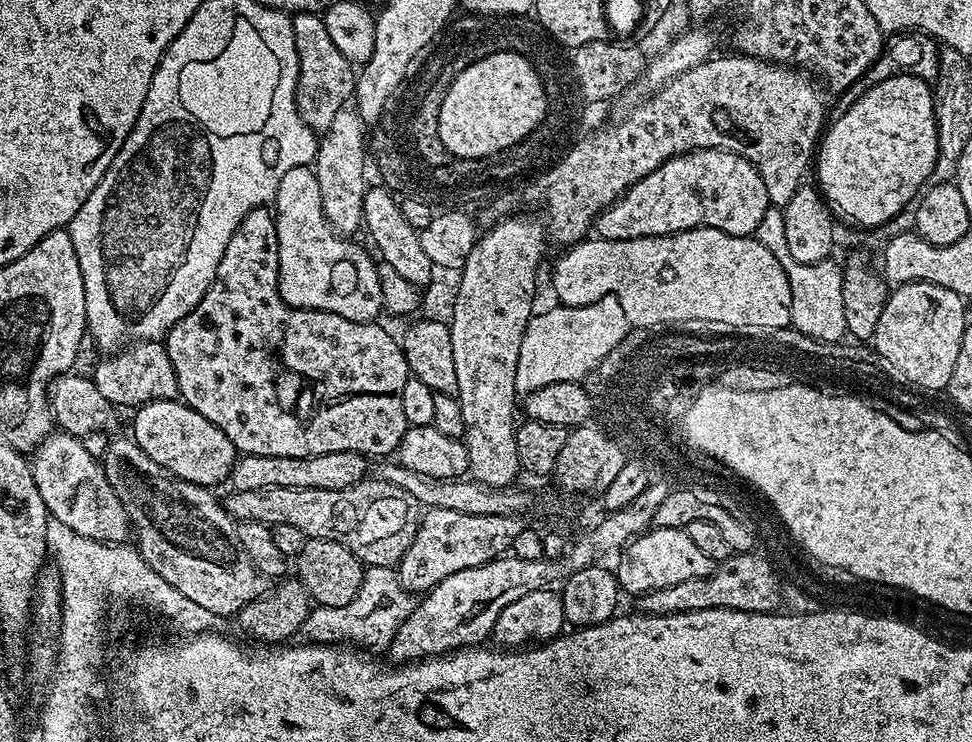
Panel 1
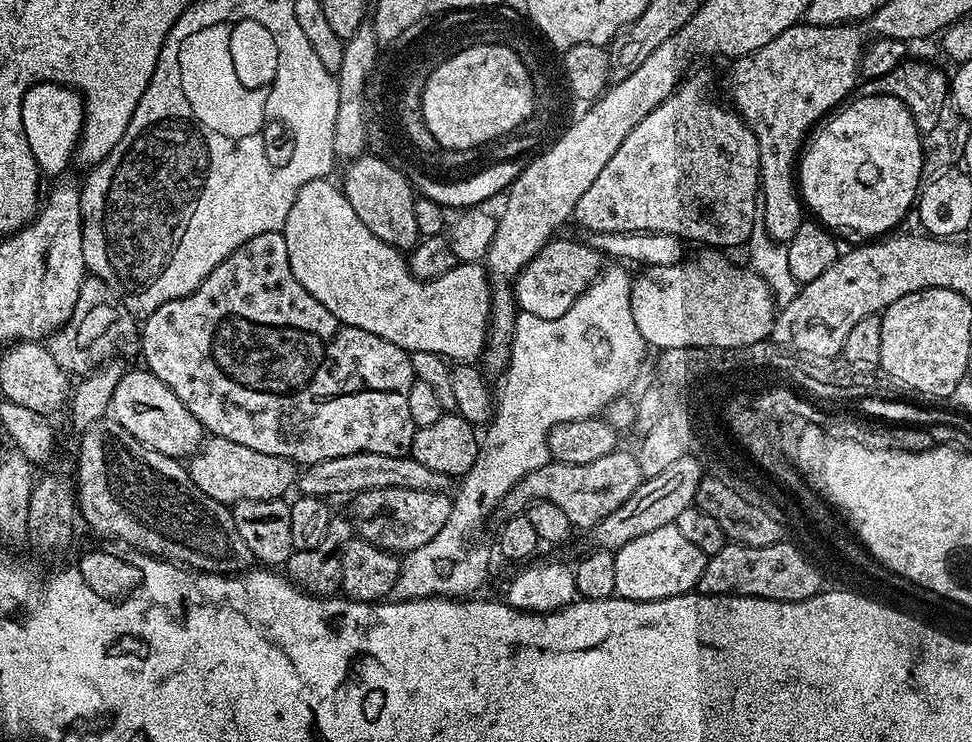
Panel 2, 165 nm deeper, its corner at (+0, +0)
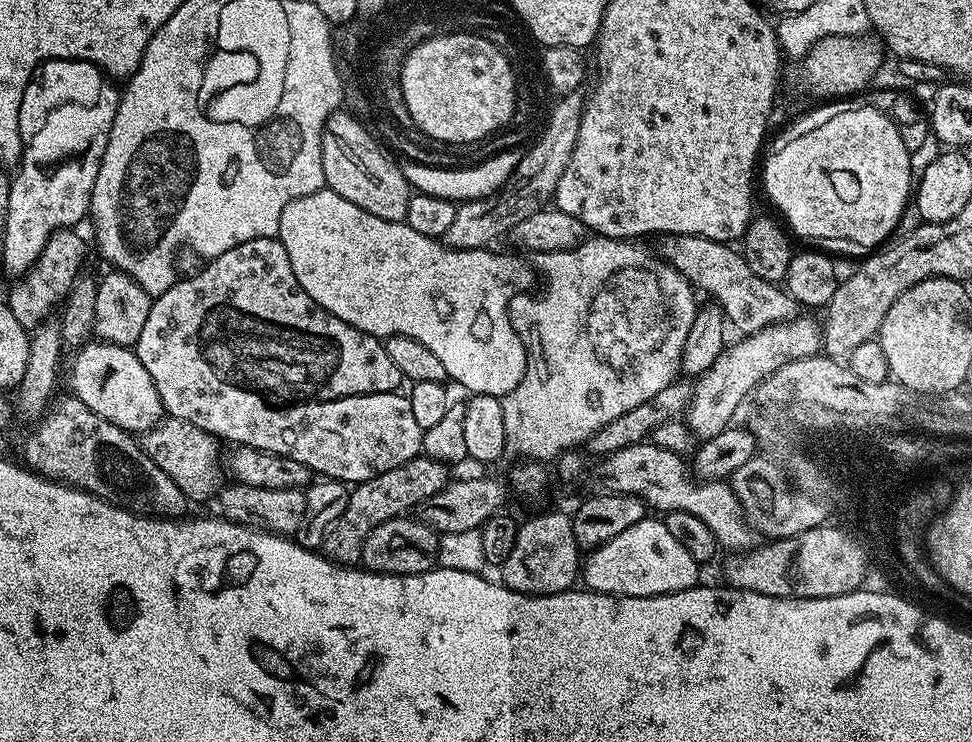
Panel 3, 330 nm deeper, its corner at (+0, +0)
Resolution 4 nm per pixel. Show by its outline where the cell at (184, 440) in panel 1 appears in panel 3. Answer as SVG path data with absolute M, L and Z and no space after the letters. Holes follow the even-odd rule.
M88 342L75 353L72 369L67 369L66 380L72 383L71 395L76 396L98 418L114 422L123 432L143 434L165 419L164 403L154 386L154 378L146 374L146 366L131 347Z

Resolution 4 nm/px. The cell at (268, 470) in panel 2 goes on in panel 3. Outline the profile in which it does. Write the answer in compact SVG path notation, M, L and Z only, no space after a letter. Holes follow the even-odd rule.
M168 416L155 424L149 432L143 433L142 447L144 452L182 490L189 501L208 500L217 495L221 487L220 468L222 472L221 441L211 436L206 430L194 426L194 422L186 422L177 416Z

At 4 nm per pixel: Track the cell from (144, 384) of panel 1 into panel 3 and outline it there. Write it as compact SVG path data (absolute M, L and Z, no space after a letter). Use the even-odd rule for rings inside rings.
M60 228L46 242L42 254L34 262L34 266L28 269L23 276L15 281L16 284L8 292L6 303L14 318L22 322L26 329L34 329L43 320L49 319L52 307L65 299L69 289L75 282L84 267L84 259L88 256L88 248L84 245L82 237L72 228Z

